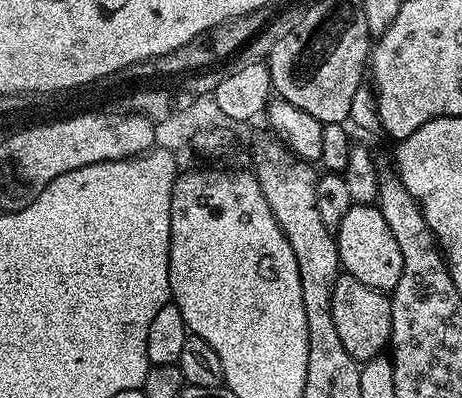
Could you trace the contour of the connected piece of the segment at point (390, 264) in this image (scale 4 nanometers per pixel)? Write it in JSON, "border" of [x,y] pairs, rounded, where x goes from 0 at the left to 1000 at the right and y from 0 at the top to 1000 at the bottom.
{"border":[[[760,510],[753,538],[745,538],[745,558],[736,558],[736,578],[727,585],[732,643],[740,651],[740,673],[779,709],[818,724],[844,739],[866,706],[874,656],[868,648],[864,611],[848,593],[831,538],[810,513],[779,515]]]}

